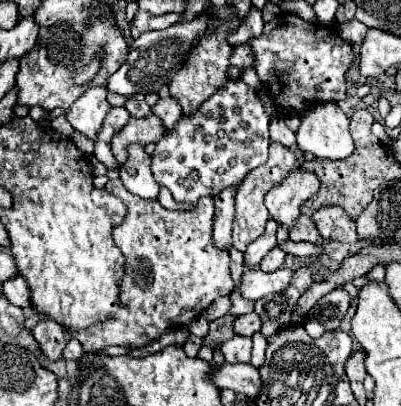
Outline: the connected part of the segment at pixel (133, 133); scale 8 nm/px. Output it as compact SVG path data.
M150 114L144 120L136 120L132 118L126 128L122 128L114 138L112 138L112 152L116 156L116 160L120 164L124 164L128 160L126 156L126 148L130 144L156 144L160 138L164 136L164 126L160 122L158 116Z

